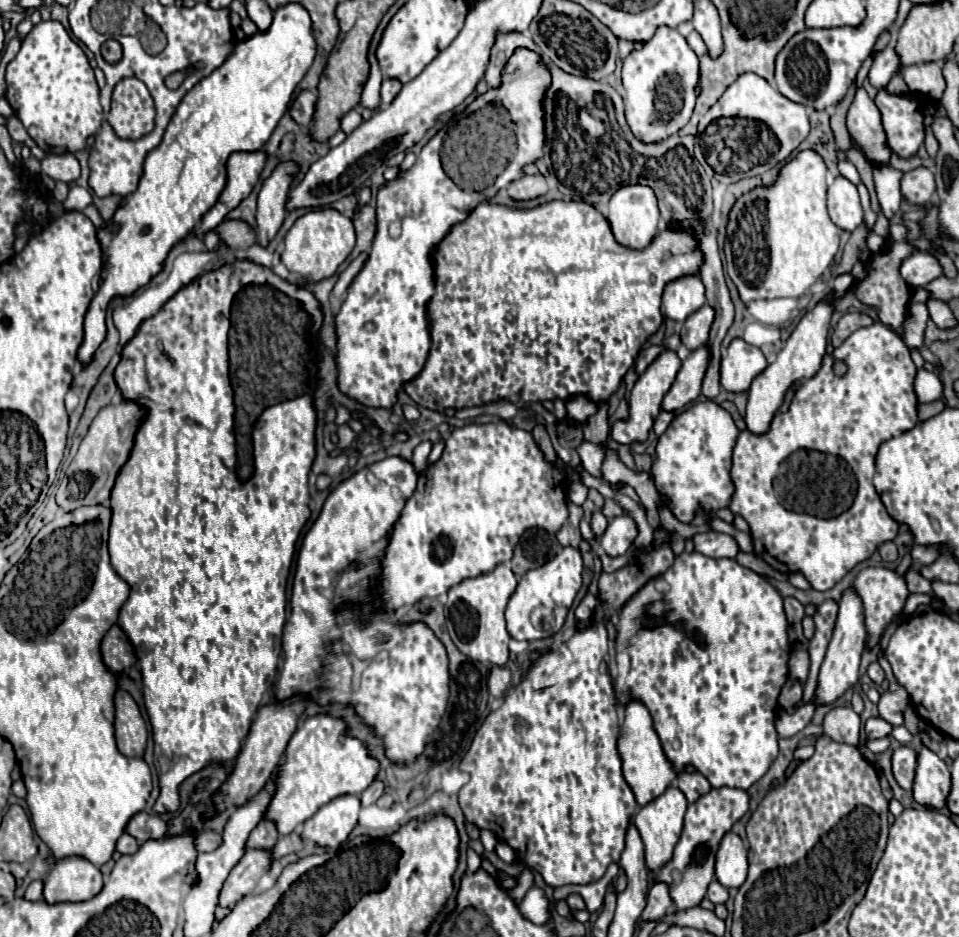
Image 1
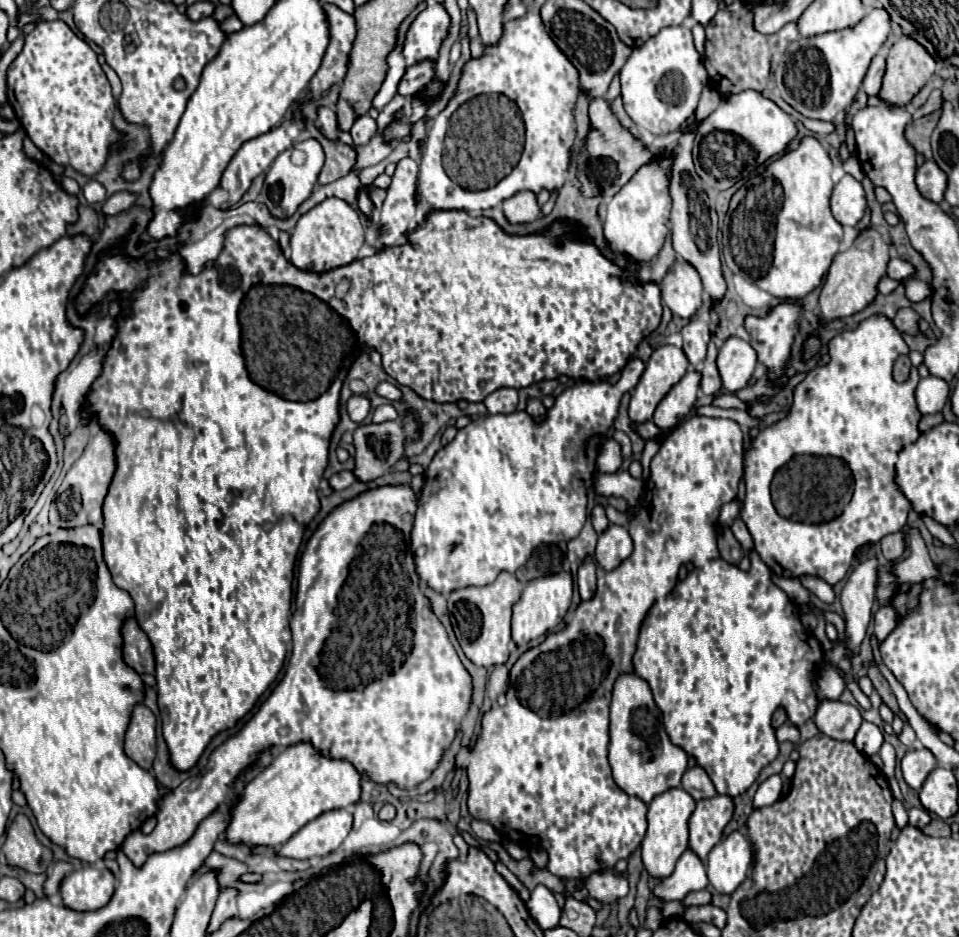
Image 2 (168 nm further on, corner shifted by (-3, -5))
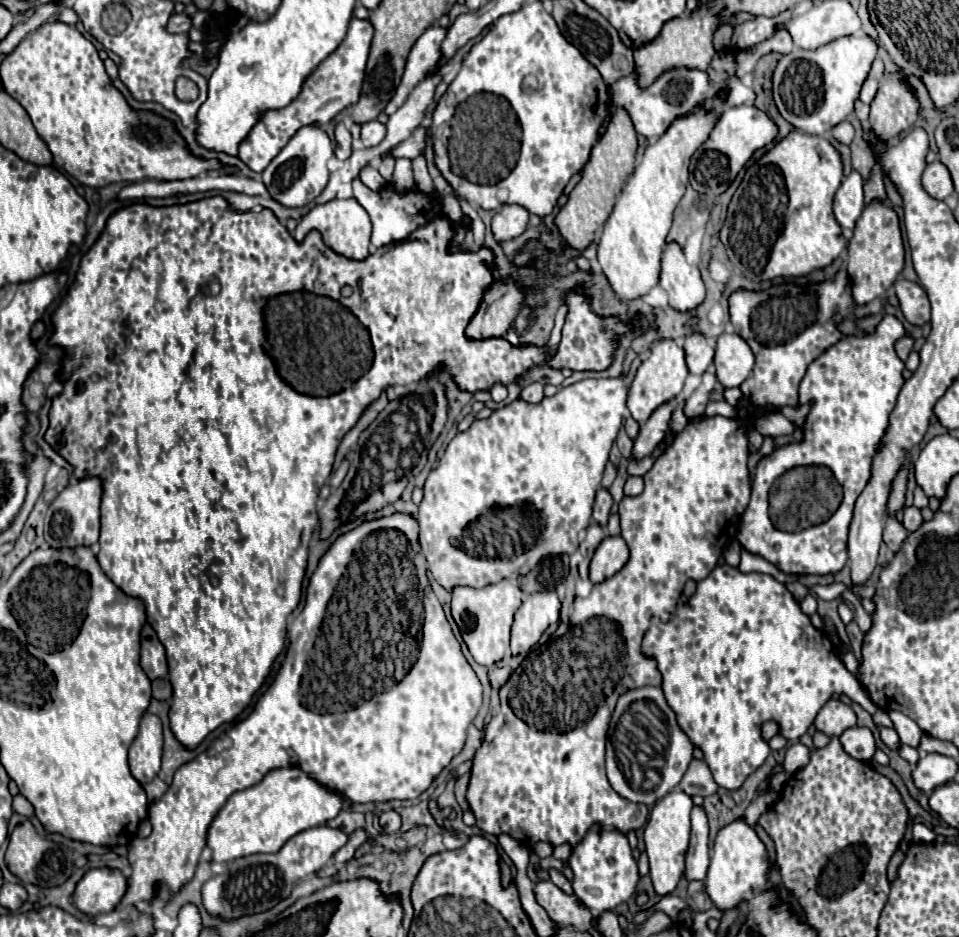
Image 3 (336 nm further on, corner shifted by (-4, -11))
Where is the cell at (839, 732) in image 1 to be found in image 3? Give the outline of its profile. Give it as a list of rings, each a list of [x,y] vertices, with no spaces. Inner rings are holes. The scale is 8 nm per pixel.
[[[830,699],[818,711],[814,725],[822,733],[826,733],[830,737],[838,737],[844,729],[850,729],[856,725],[856,713],[852,711],[852,707],[848,707],[840,699]]]

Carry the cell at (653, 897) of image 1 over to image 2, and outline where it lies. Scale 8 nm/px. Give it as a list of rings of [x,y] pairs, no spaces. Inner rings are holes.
[[[685,851],[679,861],[675,871],[659,881],[655,887],[655,897],[663,901],[675,901],[675,899],[685,899],[691,891],[705,889],[709,885],[707,873],[705,873],[705,863],[699,863],[699,857],[691,851]]]

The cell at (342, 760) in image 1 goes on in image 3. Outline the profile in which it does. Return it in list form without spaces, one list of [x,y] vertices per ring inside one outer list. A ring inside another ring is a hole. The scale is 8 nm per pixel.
[[[298,767],[276,769],[254,787],[230,795],[208,827],[206,845],[212,849],[212,861],[218,863],[252,853],[276,853],[290,837],[304,829],[324,825],[328,819],[334,819],[340,809],[342,797],[312,781]]]

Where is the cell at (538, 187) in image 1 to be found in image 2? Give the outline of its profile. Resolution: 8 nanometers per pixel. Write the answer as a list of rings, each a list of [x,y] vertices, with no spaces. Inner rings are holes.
[[[519,191],[503,201],[503,211],[511,223],[529,223],[541,213],[541,207],[533,191]]]

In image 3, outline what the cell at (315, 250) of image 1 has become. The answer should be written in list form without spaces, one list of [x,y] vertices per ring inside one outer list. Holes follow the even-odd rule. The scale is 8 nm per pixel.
[[[332,199],[324,205],[316,205],[308,211],[308,215],[302,217],[294,231],[294,239],[302,241],[312,229],[318,229],[324,237],[324,243],[338,255],[344,255],[348,259],[366,259],[368,257],[368,245],[370,245],[370,217],[366,209],[354,199]]]

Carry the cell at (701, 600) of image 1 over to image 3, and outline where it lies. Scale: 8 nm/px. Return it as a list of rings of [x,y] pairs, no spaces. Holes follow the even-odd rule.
[[[730,565],[716,567],[698,583],[688,605],[676,607],[674,617],[668,623],[662,623],[660,619],[652,621],[644,635],[642,651],[656,657],[664,677],[662,689],[668,705],[678,715],[678,723],[690,741],[704,751],[704,761],[716,783],[724,789],[738,789],[744,779],[766,761],[770,749],[760,737],[760,725],[764,721],[776,721],[780,733],[794,741],[808,731],[820,707],[834,695],[848,695],[868,713],[878,709],[856,677],[844,667],[834,643],[812,625],[806,613],[802,613],[786,585],[764,573],[740,573]]]

